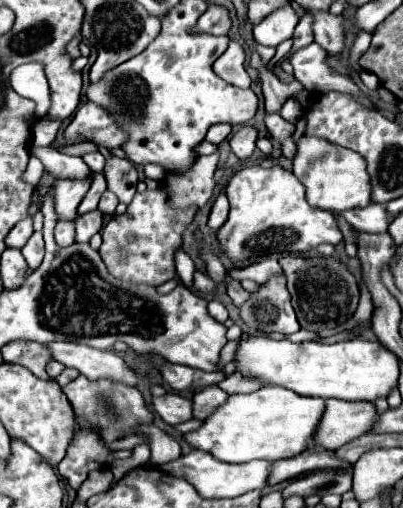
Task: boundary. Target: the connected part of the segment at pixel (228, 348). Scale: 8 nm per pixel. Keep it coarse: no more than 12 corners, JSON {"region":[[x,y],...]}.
{"region":[[238,340],[228,341],[220,353],[219,370],[231,362]]}

